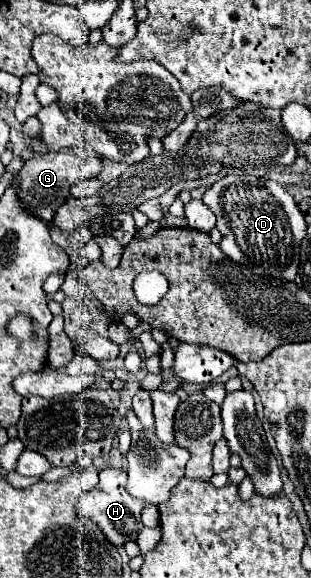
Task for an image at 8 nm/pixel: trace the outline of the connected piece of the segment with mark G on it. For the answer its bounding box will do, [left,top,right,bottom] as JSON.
[19,147,103,223]

